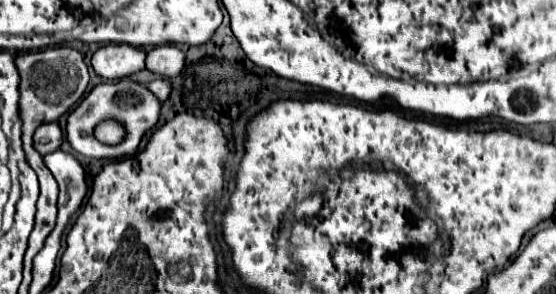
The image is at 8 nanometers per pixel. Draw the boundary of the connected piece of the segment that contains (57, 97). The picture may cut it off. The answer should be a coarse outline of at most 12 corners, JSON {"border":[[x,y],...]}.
{"border":[[70,46],[16,58],[22,142],[36,174],[52,174],[32,144],[86,92],[84,56]]}

